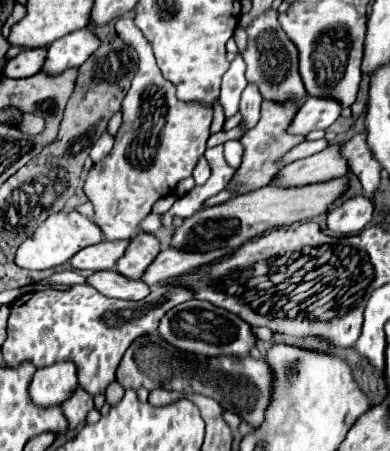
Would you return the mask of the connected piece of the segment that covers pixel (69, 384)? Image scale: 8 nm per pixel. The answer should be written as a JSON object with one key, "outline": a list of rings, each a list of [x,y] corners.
{"outline":[[[57,362],[37,370],[29,384],[29,398],[35,406],[59,406],[77,388],[77,370],[73,362]]]}

